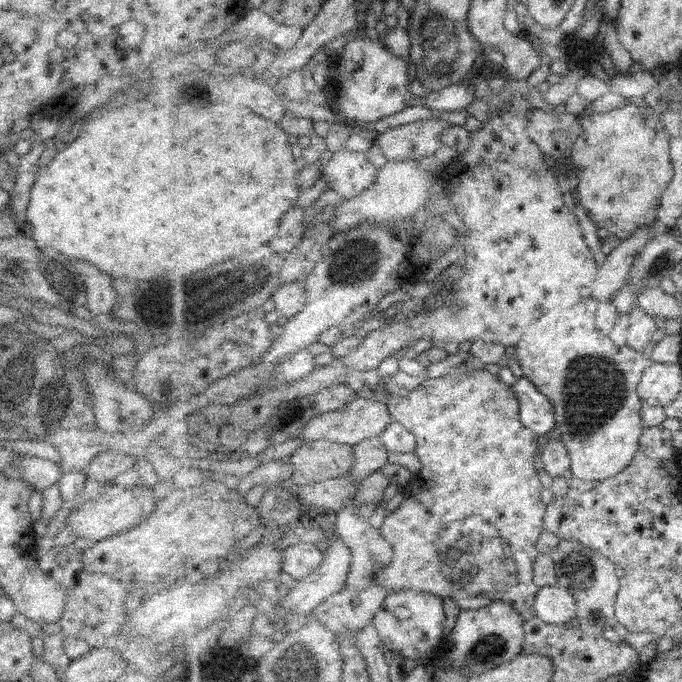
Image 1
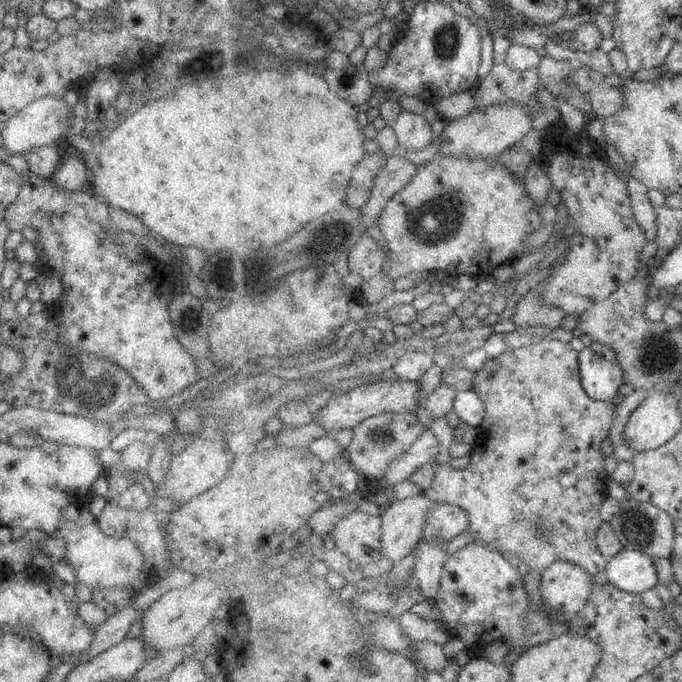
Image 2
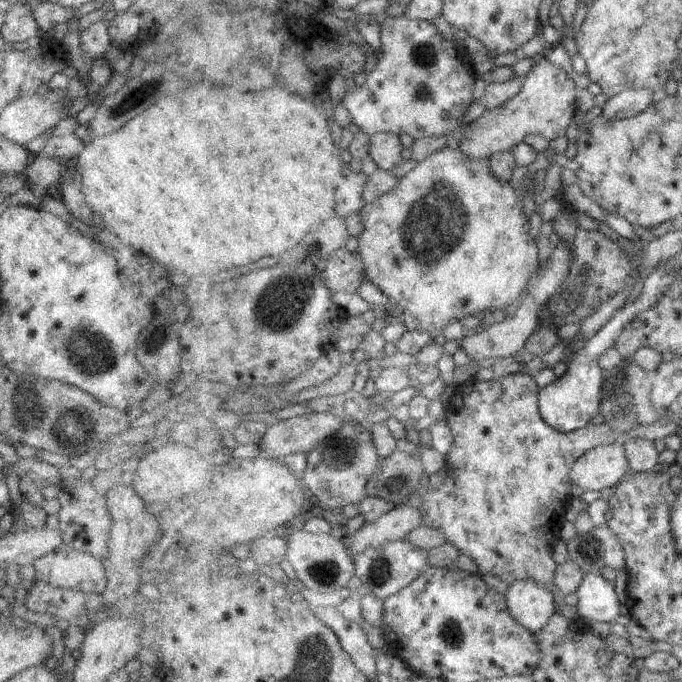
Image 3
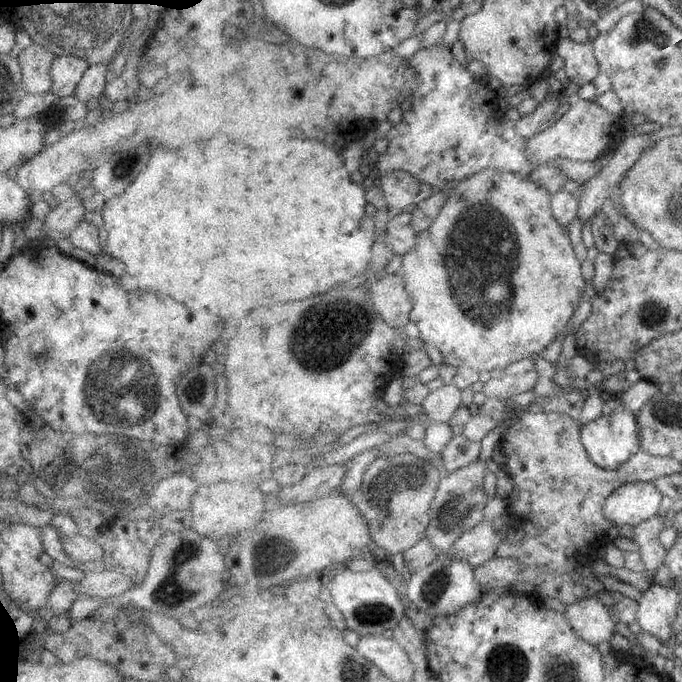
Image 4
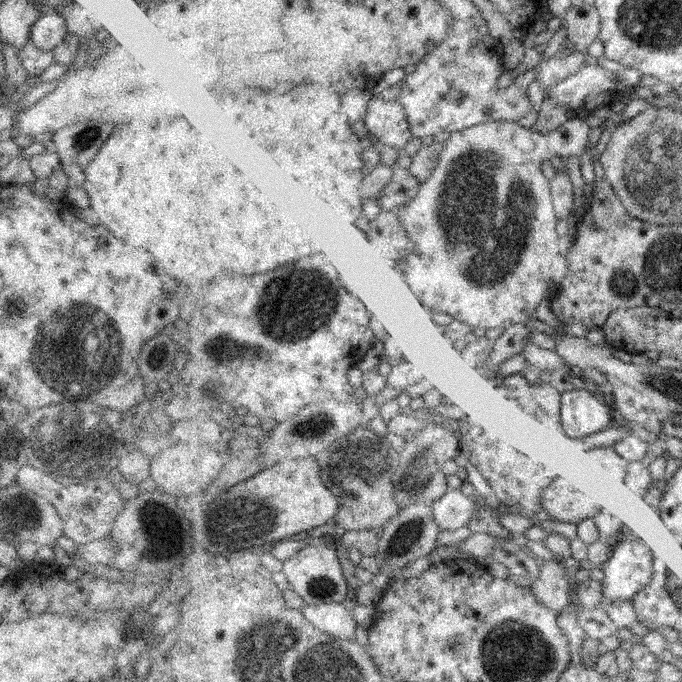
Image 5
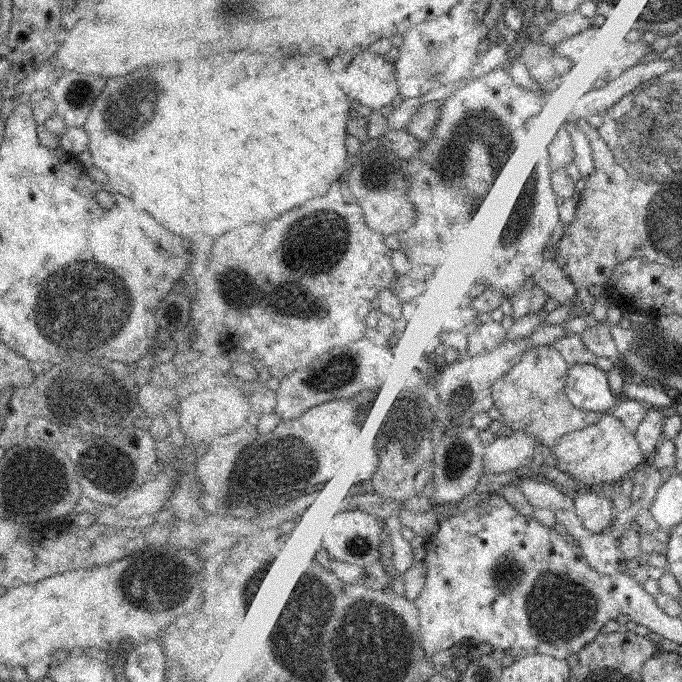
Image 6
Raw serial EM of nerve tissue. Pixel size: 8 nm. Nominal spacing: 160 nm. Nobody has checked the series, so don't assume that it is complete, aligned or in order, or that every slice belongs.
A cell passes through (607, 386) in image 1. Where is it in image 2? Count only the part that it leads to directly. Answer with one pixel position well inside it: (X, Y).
(654, 357)

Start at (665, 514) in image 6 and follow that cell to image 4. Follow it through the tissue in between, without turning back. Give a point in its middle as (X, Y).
(658, 608)

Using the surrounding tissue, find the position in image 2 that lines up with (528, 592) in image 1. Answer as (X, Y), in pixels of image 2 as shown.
(589, 559)

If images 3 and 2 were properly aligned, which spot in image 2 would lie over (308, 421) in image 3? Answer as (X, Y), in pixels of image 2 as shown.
(347, 404)

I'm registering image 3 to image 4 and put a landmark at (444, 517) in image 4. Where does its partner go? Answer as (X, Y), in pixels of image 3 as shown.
(402, 484)

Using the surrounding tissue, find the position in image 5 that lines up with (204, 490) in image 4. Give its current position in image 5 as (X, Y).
(154, 459)

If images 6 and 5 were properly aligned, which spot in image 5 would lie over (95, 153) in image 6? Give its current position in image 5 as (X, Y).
(99, 199)

